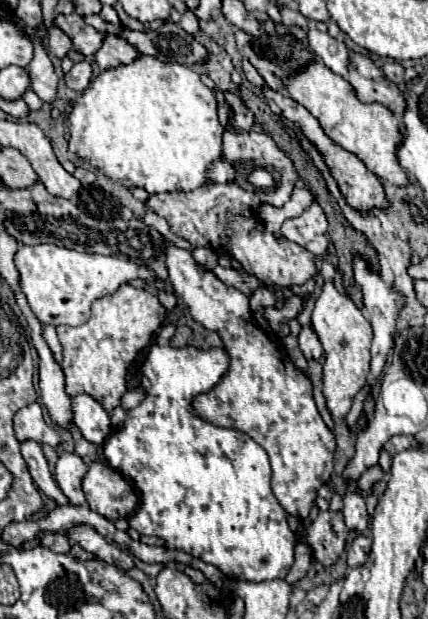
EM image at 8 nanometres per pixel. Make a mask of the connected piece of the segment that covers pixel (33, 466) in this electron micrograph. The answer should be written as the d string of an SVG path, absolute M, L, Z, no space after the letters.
M24 441L22 443L22 457L24 461L28 463L28 471L34 479L34 483L38 485L38 489L54 499L58 505L68 505L68 497L60 491L58 483L52 479L52 473L48 469L48 463L46 463L46 457L42 453L42 445L38 441Z

